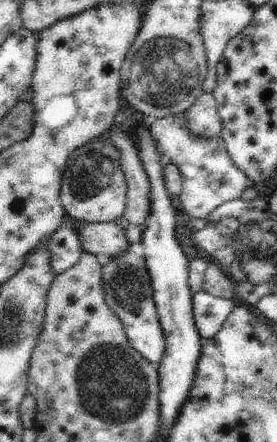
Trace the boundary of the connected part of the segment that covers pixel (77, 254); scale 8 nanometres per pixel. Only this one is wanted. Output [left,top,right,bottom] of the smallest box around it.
[49,222,84,275]

